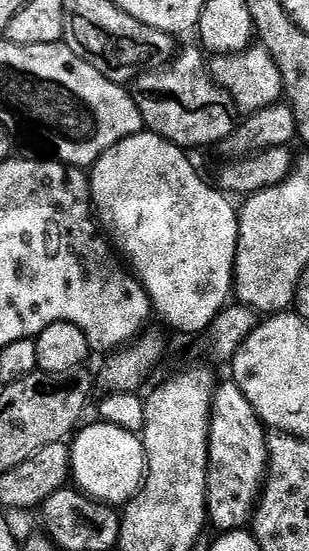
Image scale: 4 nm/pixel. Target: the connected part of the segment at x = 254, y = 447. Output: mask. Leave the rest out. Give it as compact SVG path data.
M233 381L220 382L216 386L215 394L211 396L211 432L209 433L209 453L207 454L207 517L210 526L216 527L216 532L226 533L229 531L238 531L246 528L252 522L255 514L256 506L259 502L260 494L263 490L263 484L267 477L267 441L269 438L268 428L265 426L258 413L253 409L253 405L249 405L249 397L245 397L245 393L241 393L241 389Z

